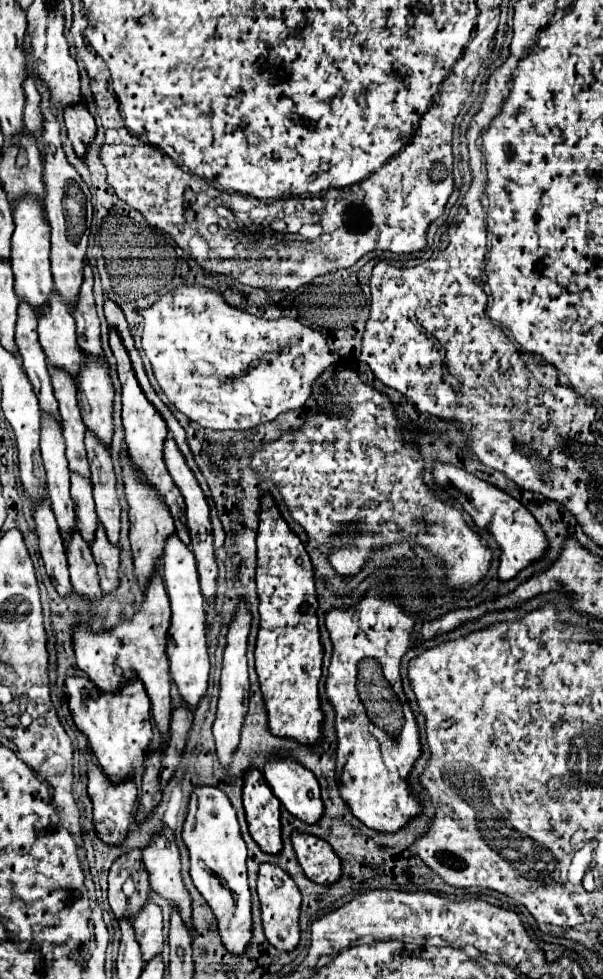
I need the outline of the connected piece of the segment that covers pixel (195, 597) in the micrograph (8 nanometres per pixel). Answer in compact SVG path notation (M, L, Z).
M176 533L166 539L164 555L162 555L162 577L166 585L166 593L172 605L172 623L168 631L168 659L170 659L170 675L178 687L178 693L188 707L196 707L202 699L208 685L208 643L206 643L206 611L204 611L204 595L200 593L196 561L188 545L180 541Z

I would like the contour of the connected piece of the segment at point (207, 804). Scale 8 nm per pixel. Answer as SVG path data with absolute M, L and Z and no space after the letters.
M196 785L190 795L182 841L190 853L190 875L218 919L222 943L240 955L250 943L250 889L246 881L246 845L240 835L236 811L226 793L214 785Z

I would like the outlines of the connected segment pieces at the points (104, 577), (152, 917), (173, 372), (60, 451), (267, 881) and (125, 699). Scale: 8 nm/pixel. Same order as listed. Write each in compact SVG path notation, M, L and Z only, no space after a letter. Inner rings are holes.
M98 523L94 541L92 541L92 555L98 565L98 579L104 593L110 593L118 587L118 565L120 565L120 553L114 543L108 541L104 533L104 525Z
M152 899L146 901L136 913L136 917L132 917L132 925L142 947L142 957L144 961L150 961L162 951L162 909Z
M180 285L166 293L144 311L144 321L142 347L152 363L160 389L178 411L208 429L252 429L284 411L300 409L318 377L336 363L326 336L320 331L312 331L288 317L268 321L248 315L230 307L220 293L198 285Z
M40 413L42 433L40 451L46 469L48 497L52 501L52 511L58 519L64 543L68 539L68 529L74 529L74 501L70 497L70 469L64 455L64 437L60 423L50 413Z
M262 863L258 871L258 897L262 907L262 925L266 939L280 951L292 951L298 945L300 939L300 927L298 927L298 915L300 915L300 889L296 887L294 879L284 873L282 867L272 863Z
M86 673L68 675L64 681L64 689L68 693L68 705L74 717L74 723L86 733L88 743L98 757L102 771L112 781L124 781L142 771L144 753L148 751L154 733L152 733L152 715L150 715L150 699L140 679L132 679L114 693L106 693L98 689Z

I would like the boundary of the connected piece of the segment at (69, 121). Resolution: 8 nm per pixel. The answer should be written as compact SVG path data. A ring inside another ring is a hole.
M84 101L68 105L64 109L64 121L68 127L68 139L76 151L76 155L84 157L86 147L92 143L94 135L96 135L96 123L94 117L90 115L88 107Z

